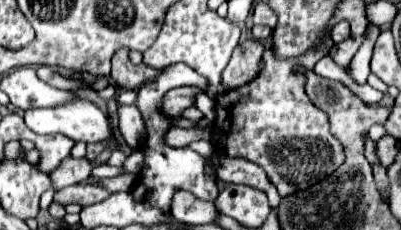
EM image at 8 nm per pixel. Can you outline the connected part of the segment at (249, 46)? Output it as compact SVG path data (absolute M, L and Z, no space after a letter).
M253 38L239 42L227 68L223 70L223 86L227 90L231 90L231 88L239 88L239 86L255 80L255 76L259 74L257 64L261 60L261 54L263 54L261 42L257 42Z

